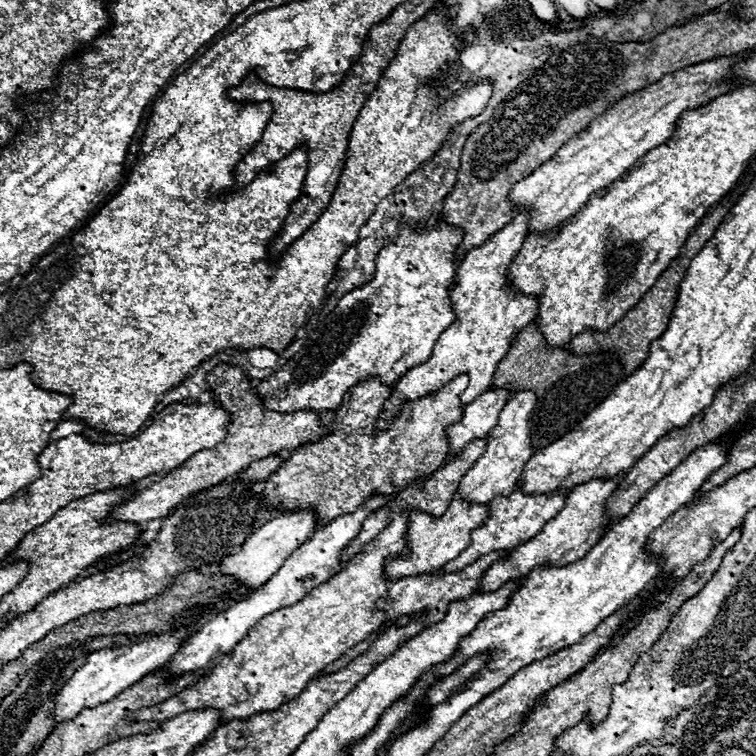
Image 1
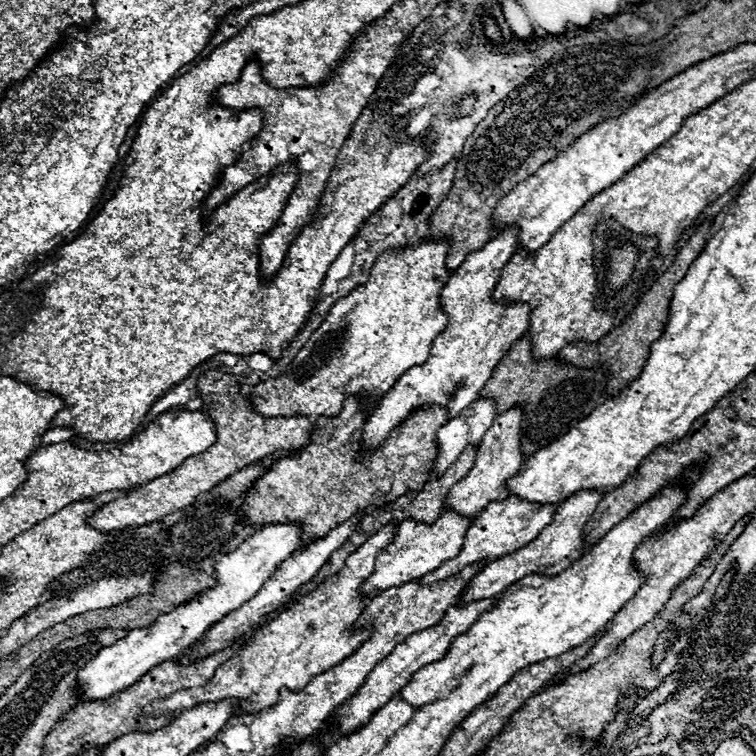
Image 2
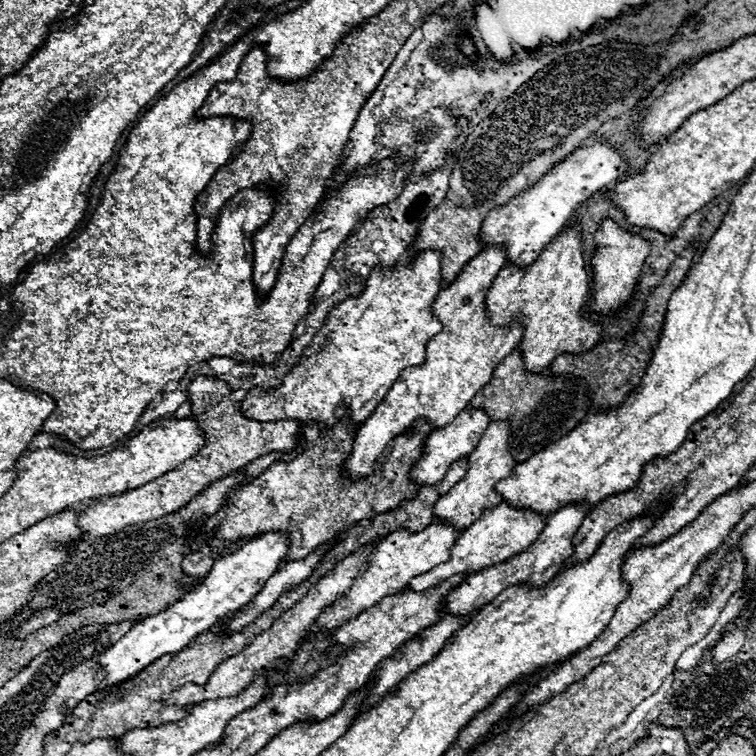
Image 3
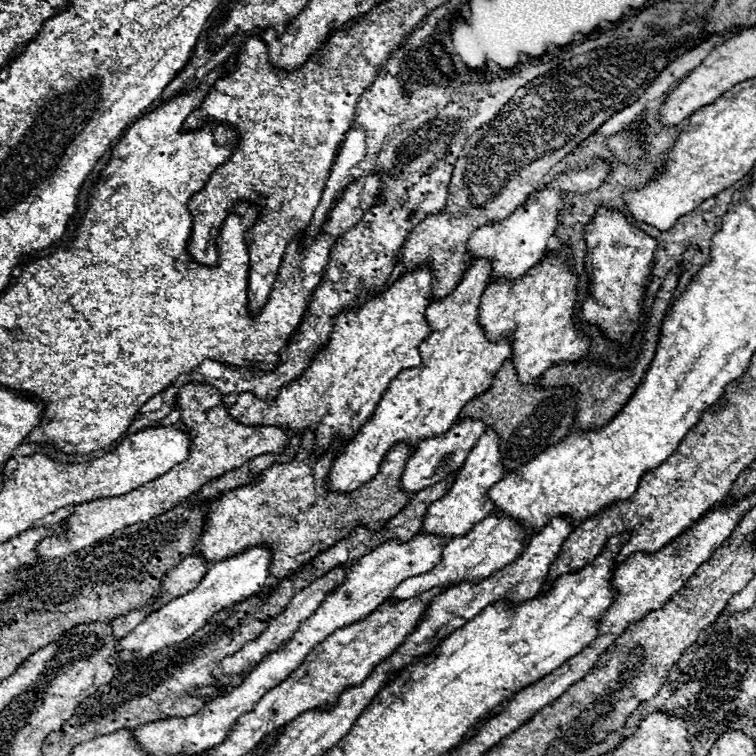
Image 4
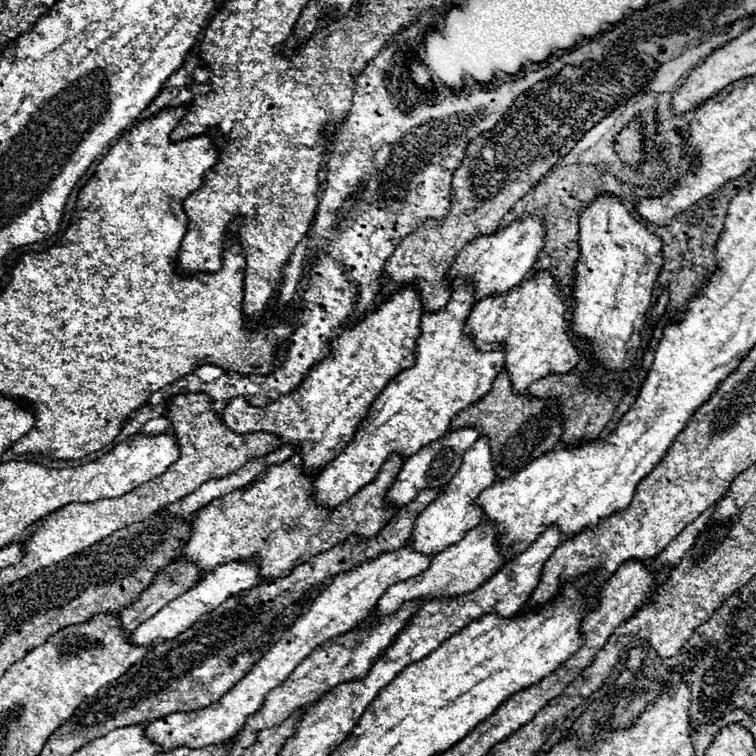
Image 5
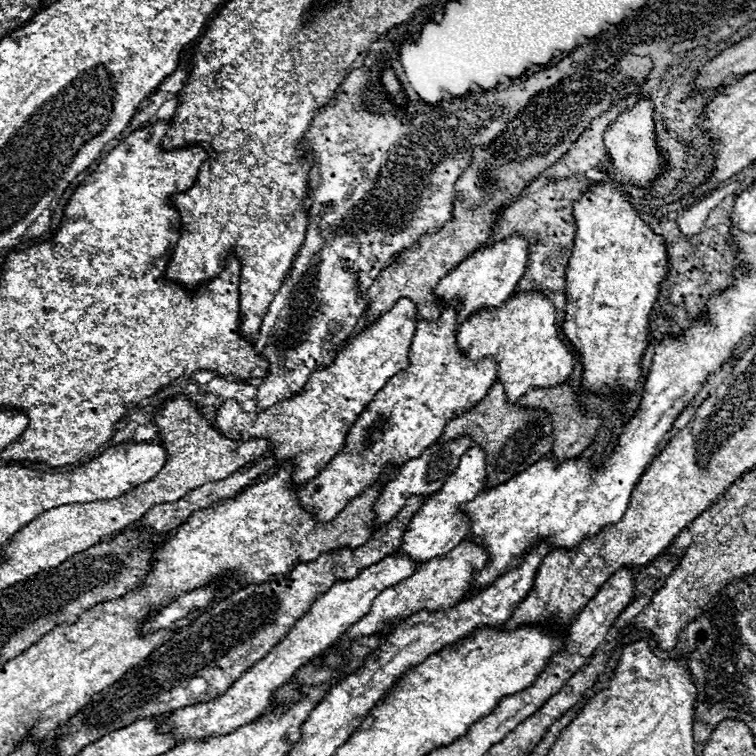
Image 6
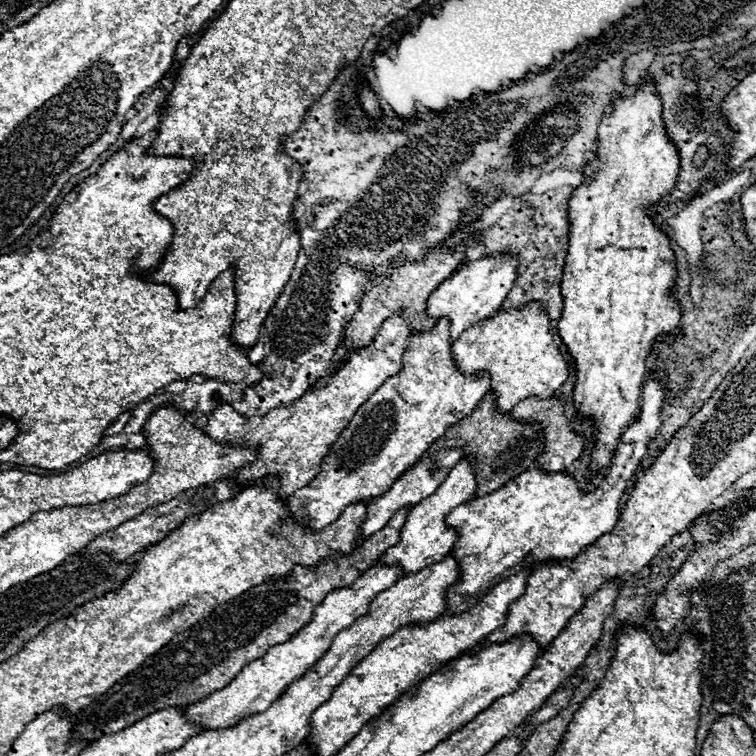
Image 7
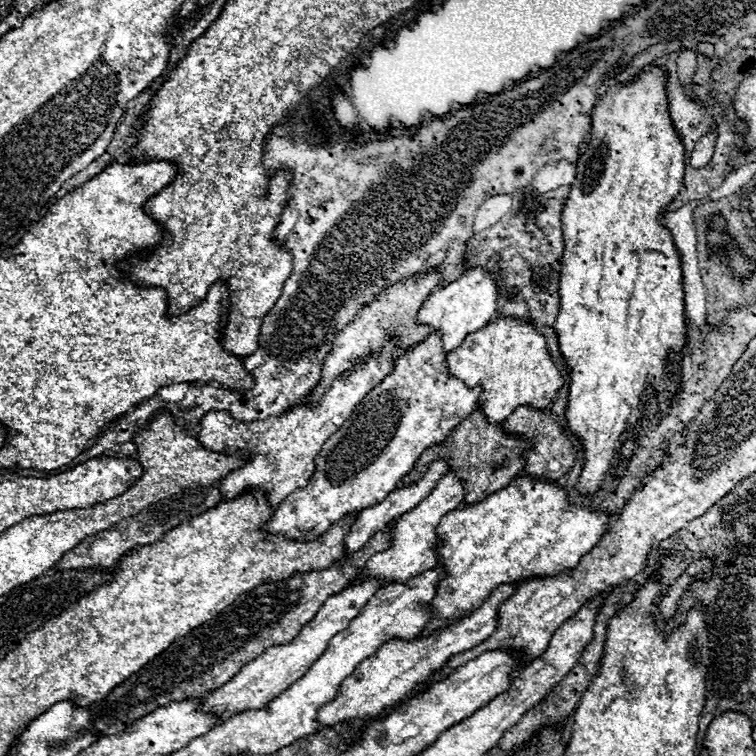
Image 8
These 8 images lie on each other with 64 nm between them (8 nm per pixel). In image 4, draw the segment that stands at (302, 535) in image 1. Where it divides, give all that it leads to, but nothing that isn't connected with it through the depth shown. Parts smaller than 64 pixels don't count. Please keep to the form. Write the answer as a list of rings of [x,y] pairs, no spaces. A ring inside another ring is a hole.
[[[258,546],[250,548],[250,550],[246,550],[246,552],[242,552],[234,558],[212,564],[210,570],[204,574],[204,578],[200,580],[200,584],[192,592],[168,602],[158,612],[144,618],[144,622],[140,622],[126,638],[122,638],[118,642],[120,650],[140,652],[140,656],[134,662],[130,662],[128,666],[134,666],[136,662],[148,658],[152,652],[156,652],[160,648],[180,644],[184,638],[188,638],[196,630],[200,630],[206,624],[206,620],[212,614],[216,614],[218,610],[228,608],[228,606],[244,600],[244,598],[264,590],[266,580],[268,580],[268,566],[270,566],[270,550],[268,548],[258,548]]]

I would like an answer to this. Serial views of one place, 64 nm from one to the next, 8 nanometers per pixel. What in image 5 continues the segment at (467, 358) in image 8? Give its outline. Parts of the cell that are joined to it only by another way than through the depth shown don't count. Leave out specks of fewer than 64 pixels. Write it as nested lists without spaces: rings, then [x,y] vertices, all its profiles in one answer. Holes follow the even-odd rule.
[[[540,272],[510,292],[488,296],[472,308],[464,334],[474,340],[478,350],[504,350],[504,370],[508,370],[514,388],[512,394],[524,394],[532,382],[548,378],[550,374],[568,374],[578,364],[580,352],[568,336],[564,300],[550,272]]]

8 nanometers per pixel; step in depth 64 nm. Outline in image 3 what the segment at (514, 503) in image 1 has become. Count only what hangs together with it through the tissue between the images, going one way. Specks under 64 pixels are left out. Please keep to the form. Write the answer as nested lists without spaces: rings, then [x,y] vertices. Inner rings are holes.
[[[498,504],[496,508],[488,510],[480,520],[476,520],[468,530],[464,530],[460,534],[460,538],[456,538],[456,542],[450,550],[450,560],[438,564],[436,568],[432,568],[426,574],[410,578],[410,582],[406,584],[406,590],[428,590],[430,586],[440,584],[454,574],[476,574],[476,572],[482,572],[484,568],[506,562],[508,558],[524,552],[536,540],[536,536],[544,528],[544,524],[546,524],[544,518],[540,518],[534,512],[524,512],[524,510],[516,510],[508,504]]]

